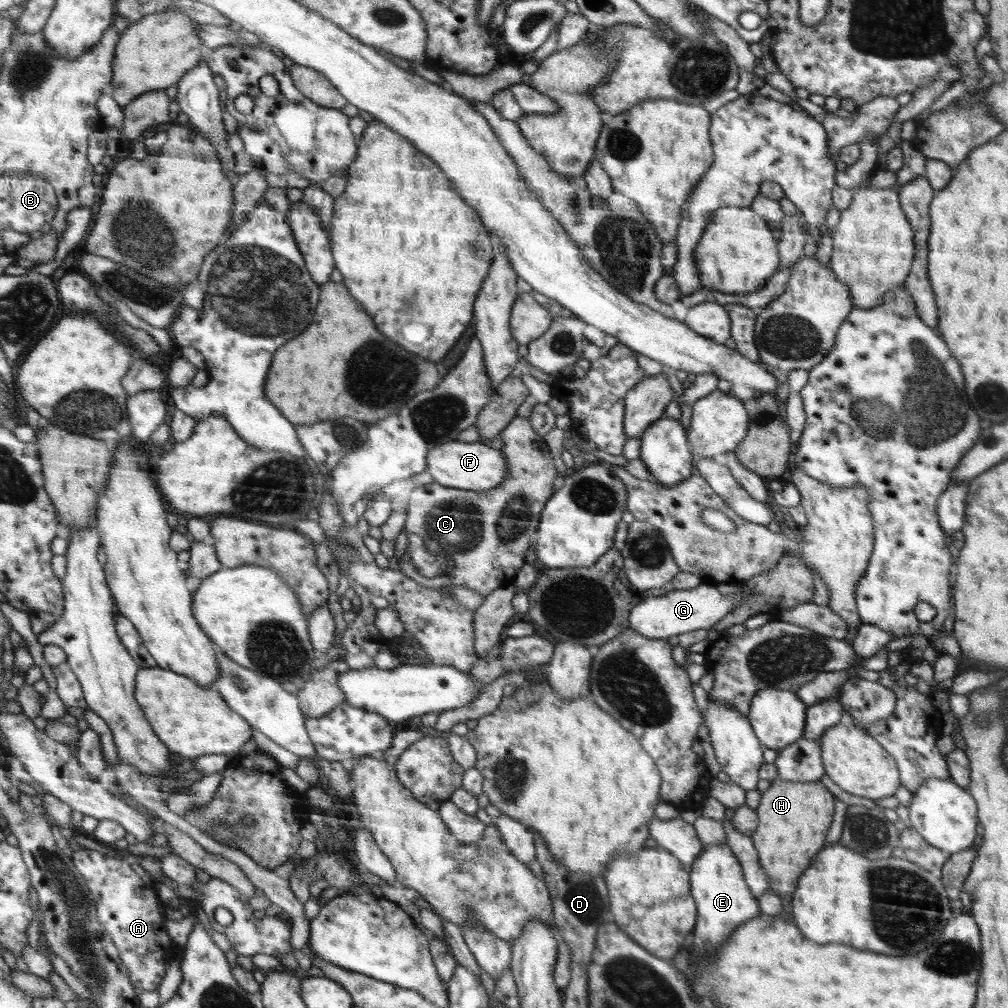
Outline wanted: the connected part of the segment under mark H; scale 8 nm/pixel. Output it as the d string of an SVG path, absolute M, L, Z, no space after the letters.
M778 778L761 792L755 811L760 823L752 839L769 876L769 888L780 898L790 898L797 888L797 880L816 858L817 852L822 850L820 846L824 844L836 811L835 796L820 780L796 782Z

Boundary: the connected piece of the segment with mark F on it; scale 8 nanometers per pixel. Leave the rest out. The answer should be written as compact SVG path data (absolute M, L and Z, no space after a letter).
M480 440L476 442L450 441L434 447L429 451L427 468L425 470L441 485L468 491L486 491L501 486L509 468L505 456L498 449L484 445Z

